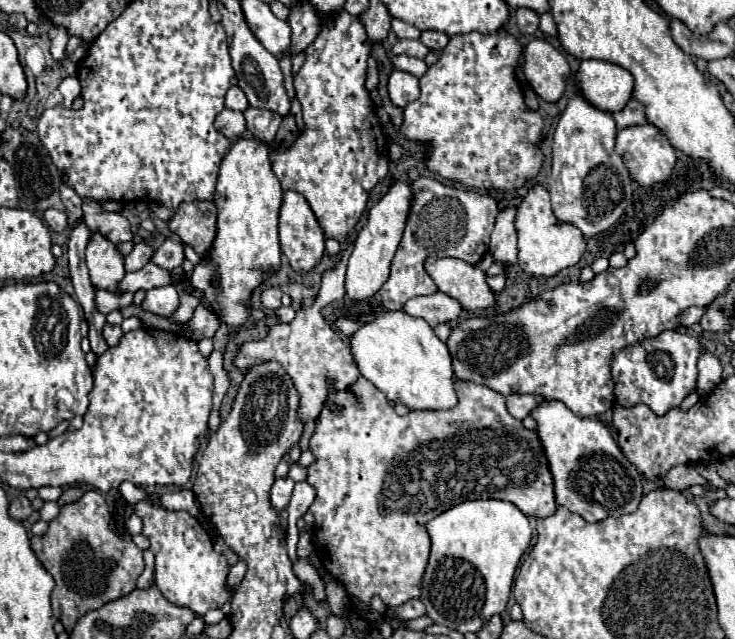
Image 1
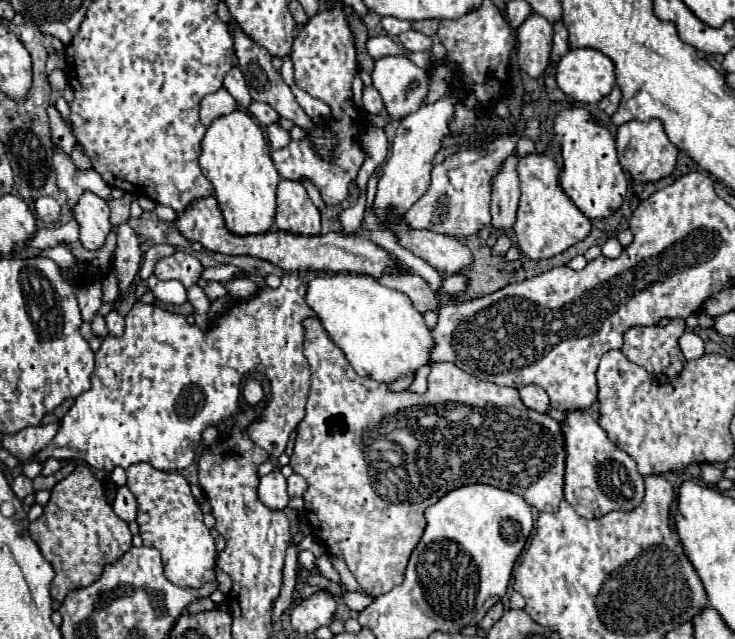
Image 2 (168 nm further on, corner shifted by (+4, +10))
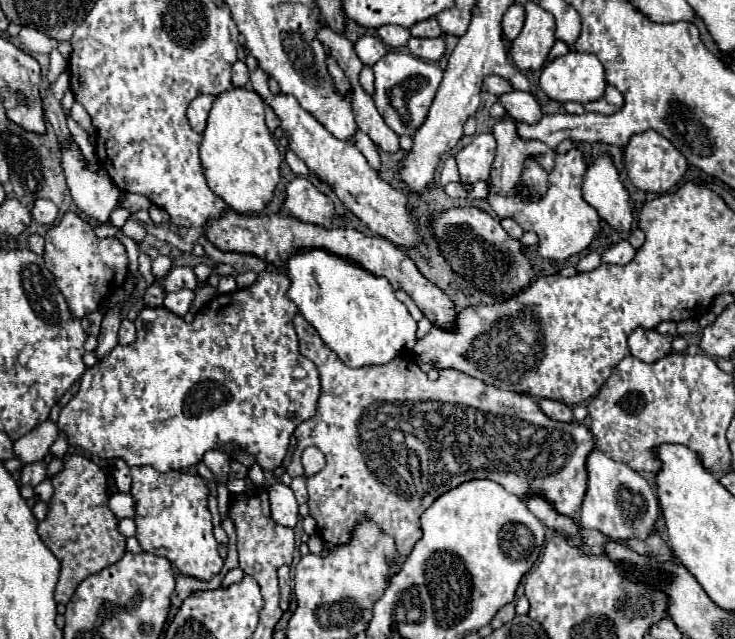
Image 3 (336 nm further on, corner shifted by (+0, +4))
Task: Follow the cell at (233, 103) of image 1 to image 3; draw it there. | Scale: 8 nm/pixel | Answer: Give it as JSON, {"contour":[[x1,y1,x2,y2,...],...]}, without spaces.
{"contour":[[245,62,233,64,233,86,247,86,249,84,249,70]]}

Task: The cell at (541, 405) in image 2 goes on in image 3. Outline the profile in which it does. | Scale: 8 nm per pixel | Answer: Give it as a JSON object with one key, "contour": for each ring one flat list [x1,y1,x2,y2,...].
{"contour":[[543,398,543,400,539,400,539,406,541,406,541,410,543,410,549,418,553,418,553,420,573,422,573,414,571,414,571,408,569,408,567,404,561,404,561,402]]}

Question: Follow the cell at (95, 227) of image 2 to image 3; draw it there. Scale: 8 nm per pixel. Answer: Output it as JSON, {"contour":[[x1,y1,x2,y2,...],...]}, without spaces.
{"contour":[[75,144,73,148,63,150,61,164,77,210,87,218,95,218,99,224,107,224,111,212,119,206,121,190,111,178,85,170,83,156]]}

